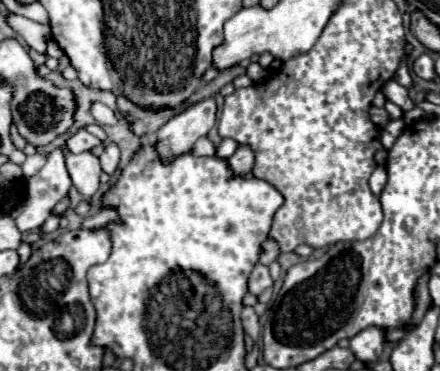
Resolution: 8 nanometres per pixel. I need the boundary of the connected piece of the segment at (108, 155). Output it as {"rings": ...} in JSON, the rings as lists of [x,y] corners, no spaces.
{"rings":[[[108,142],[104,146],[104,152],[100,154],[100,166],[102,166],[102,170],[108,172],[108,174],[112,174],[116,170],[116,166],[118,166],[118,160],[120,160],[118,146],[114,142]]]}

